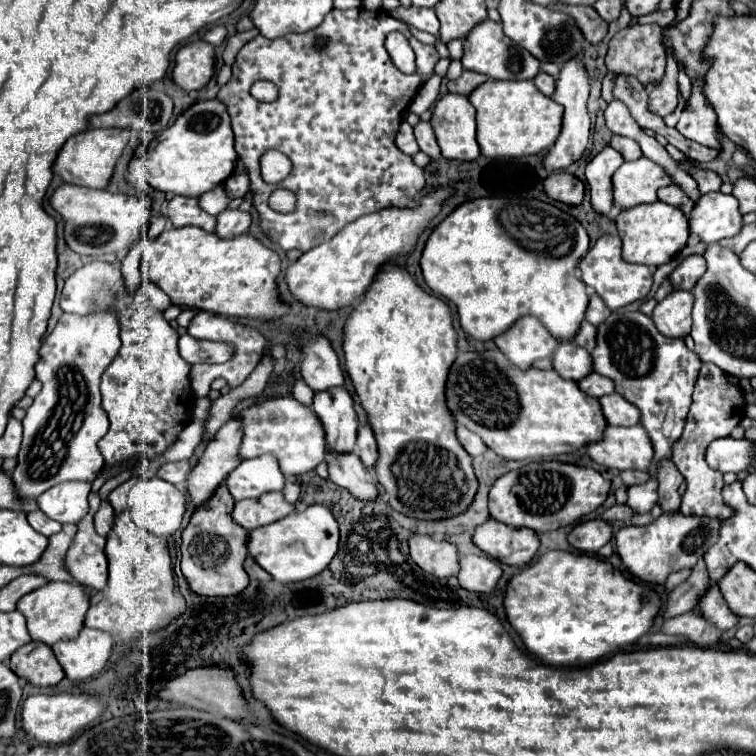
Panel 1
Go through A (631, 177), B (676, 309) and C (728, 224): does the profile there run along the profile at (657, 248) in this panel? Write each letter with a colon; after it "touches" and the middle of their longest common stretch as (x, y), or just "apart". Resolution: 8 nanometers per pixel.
A: touches (639, 204)
B: apart
C: touches (688, 225)

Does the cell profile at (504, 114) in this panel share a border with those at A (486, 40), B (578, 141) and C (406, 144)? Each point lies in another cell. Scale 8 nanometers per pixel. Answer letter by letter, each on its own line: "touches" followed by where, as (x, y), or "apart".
A: touches (510, 79)
B: touches (561, 120)
C: apart

